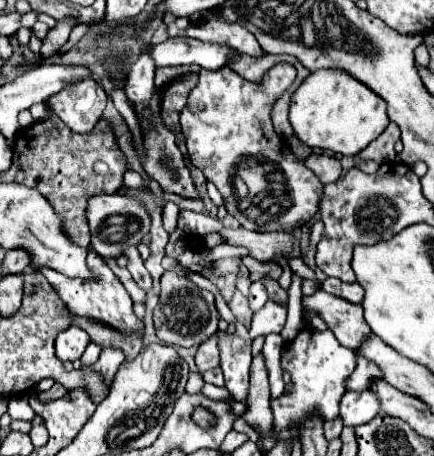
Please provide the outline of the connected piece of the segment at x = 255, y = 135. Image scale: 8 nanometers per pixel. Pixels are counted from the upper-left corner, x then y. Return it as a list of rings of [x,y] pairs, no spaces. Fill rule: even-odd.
[[[279,63],[271,67],[261,83],[253,83],[243,79],[239,73],[231,71],[229,67],[221,67],[217,71],[201,69],[199,83],[189,93],[187,105],[181,111],[181,133],[185,137],[187,153],[191,163],[203,171],[203,175],[219,189],[219,193],[225,199],[227,211],[245,227],[251,231],[267,233],[267,231],[287,231],[291,233],[297,225],[307,223],[317,213],[319,195],[323,189],[323,183],[317,179],[313,171],[309,171],[301,159],[297,159],[283,137],[279,137],[271,123],[271,111],[275,101],[285,93],[285,89],[295,81],[297,71],[289,63]],[[245,157],[257,157],[259,161],[273,161],[281,167],[281,171],[287,177],[289,187],[289,211],[275,213],[271,219],[267,219],[265,225],[259,225],[251,219],[247,219],[241,211],[237,211],[237,195],[231,185],[233,167],[245,159]]]

